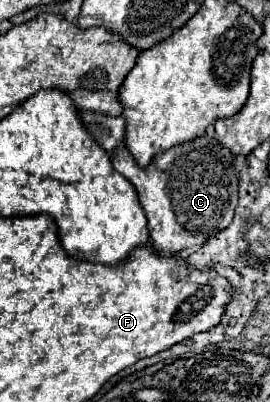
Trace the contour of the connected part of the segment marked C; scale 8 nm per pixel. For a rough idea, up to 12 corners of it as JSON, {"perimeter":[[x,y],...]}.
{"perimeter":[[213,128],[145,170],[123,144],[153,248],[179,254],[231,224],[235,158]]}

